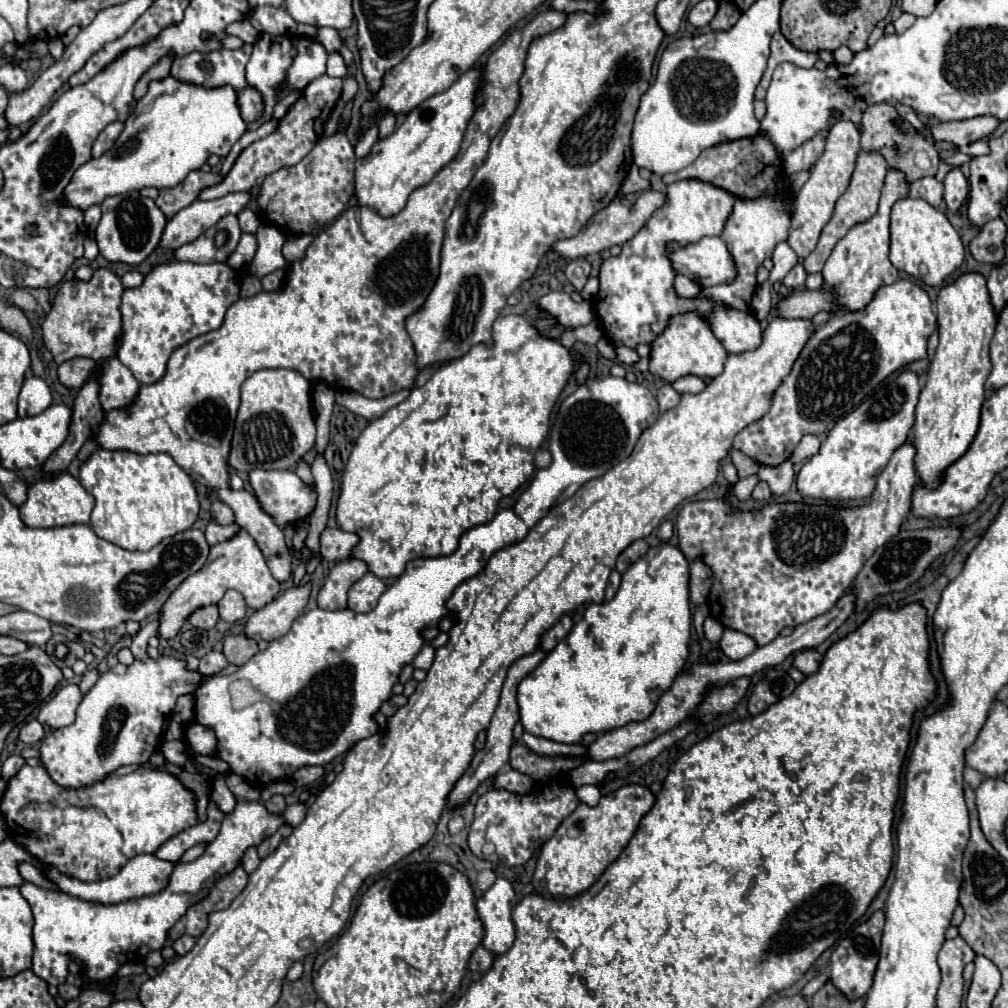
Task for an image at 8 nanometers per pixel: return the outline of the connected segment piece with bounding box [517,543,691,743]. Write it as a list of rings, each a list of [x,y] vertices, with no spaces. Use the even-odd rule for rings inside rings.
[[[661,543],[651,547],[647,555],[623,573],[621,587],[609,605],[586,609],[583,619],[571,629],[571,641],[569,635],[559,641],[559,645],[519,683],[517,701],[525,731],[559,743],[579,743],[587,733],[607,733],[631,721],[645,721],[655,711],[659,697],[685,667],[689,635],[689,563],[677,547]]]

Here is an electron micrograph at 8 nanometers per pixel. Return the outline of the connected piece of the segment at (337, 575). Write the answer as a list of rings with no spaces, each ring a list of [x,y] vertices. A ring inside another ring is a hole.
[[[345,559],[337,563],[319,591],[317,603],[321,609],[345,609],[351,585],[367,573],[367,565],[359,559]]]

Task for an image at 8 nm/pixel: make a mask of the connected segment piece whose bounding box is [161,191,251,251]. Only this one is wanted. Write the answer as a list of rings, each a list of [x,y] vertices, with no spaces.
[[[229,193],[213,201],[193,201],[189,207],[181,209],[173,219],[167,221],[167,227],[161,237],[161,247],[175,251],[177,247],[195,241],[201,233],[213,227],[221,217],[233,213],[237,215],[251,201],[251,193]]]

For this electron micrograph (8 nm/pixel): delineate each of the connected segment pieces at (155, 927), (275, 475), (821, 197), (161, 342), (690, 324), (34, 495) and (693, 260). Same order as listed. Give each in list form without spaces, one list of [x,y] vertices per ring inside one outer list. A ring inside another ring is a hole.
[[[239,801],[233,813],[225,815],[219,835],[207,845],[201,857],[191,863],[175,863],[167,887],[157,895],[145,895],[125,903],[101,905],[71,897],[59,889],[43,889],[33,883],[23,883],[19,889],[35,915],[33,973],[49,985],[61,985],[67,979],[69,963],[79,961],[85,965],[85,973],[91,981],[101,981],[111,979],[117,969],[145,945],[149,945],[149,951],[163,949],[171,927],[187,913],[187,909],[205,899],[213,885],[241,863],[249,847],[271,837],[281,825],[281,815],[271,815],[263,803]]]
[[[253,469],[249,473],[251,485],[261,507],[275,519],[279,527],[295,523],[311,513],[317,501],[317,493],[301,483],[293,471],[263,471]],[[263,483],[269,483],[265,487]]]
[[[837,121],[827,137],[827,145],[819,161],[813,165],[809,181],[801,187],[797,193],[797,203],[795,203],[795,213],[791,217],[791,229],[789,229],[789,247],[797,253],[797,257],[805,259],[809,253],[817,247],[821,229],[829,223],[833,217],[833,209],[837,199],[845,193],[851,173],[855,169],[855,159],[859,153],[859,131],[851,121]]]
[[[173,259],[155,265],[139,287],[125,289],[121,297],[123,331],[117,349],[119,361],[129,367],[139,383],[151,385],[159,381],[175,349],[223,325],[227,309],[241,299],[239,291],[239,271],[231,269],[227,263]]]
[[[683,313],[683,315],[675,315],[669,321],[667,329],[653,341],[649,369],[653,375],[659,375],[669,383],[673,383],[683,375],[697,375],[701,379],[711,379],[723,371],[725,359],[727,359],[727,351],[715,339],[707,321],[703,321],[693,313]]]
[[[69,473],[57,475],[53,479],[41,479],[29,487],[27,501],[19,507],[25,525],[29,527],[61,527],[73,523],[89,523],[91,511],[95,507],[95,499],[87,493],[75,477]]]
[[[703,237],[687,247],[671,247],[671,261],[677,273],[695,277],[703,287],[731,283],[737,277],[737,265],[721,237]]]

